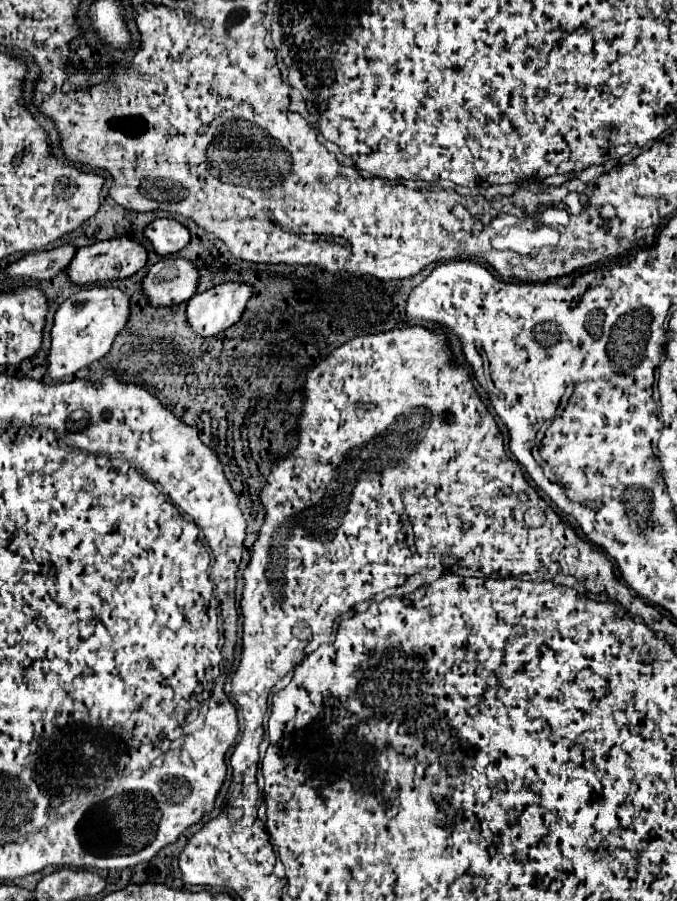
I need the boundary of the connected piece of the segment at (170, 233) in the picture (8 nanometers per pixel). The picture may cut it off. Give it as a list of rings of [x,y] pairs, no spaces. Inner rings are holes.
[[[154,220],[144,228],[144,236],[150,240],[158,256],[176,254],[190,242],[188,228],[176,220]]]

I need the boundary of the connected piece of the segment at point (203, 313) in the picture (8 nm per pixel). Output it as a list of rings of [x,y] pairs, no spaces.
[[[226,282],[192,296],[186,306],[190,330],[202,338],[222,334],[240,320],[250,294],[250,286]]]

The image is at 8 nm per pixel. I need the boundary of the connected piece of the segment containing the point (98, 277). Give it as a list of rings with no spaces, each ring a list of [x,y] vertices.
[[[114,238],[114,240],[102,240],[102,242],[94,242],[92,246],[78,248],[70,264],[64,268],[64,274],[72,284],[86,286],[92,282],[112,282],[118,278],[128,278],[136,274],[144,264],[146,264],[146,250],[138,242],[130,238]]]

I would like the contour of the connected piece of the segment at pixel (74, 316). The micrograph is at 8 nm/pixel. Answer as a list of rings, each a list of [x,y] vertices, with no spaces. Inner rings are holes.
[[[94,286],[70,296],[54,314],[50,332],[52,344],[46,356],[46,370],[50,378],[70,378],[80,368],[90,366],[94,360],[108,354],[116,334],[128,322],[128,296],[118,288]]]

